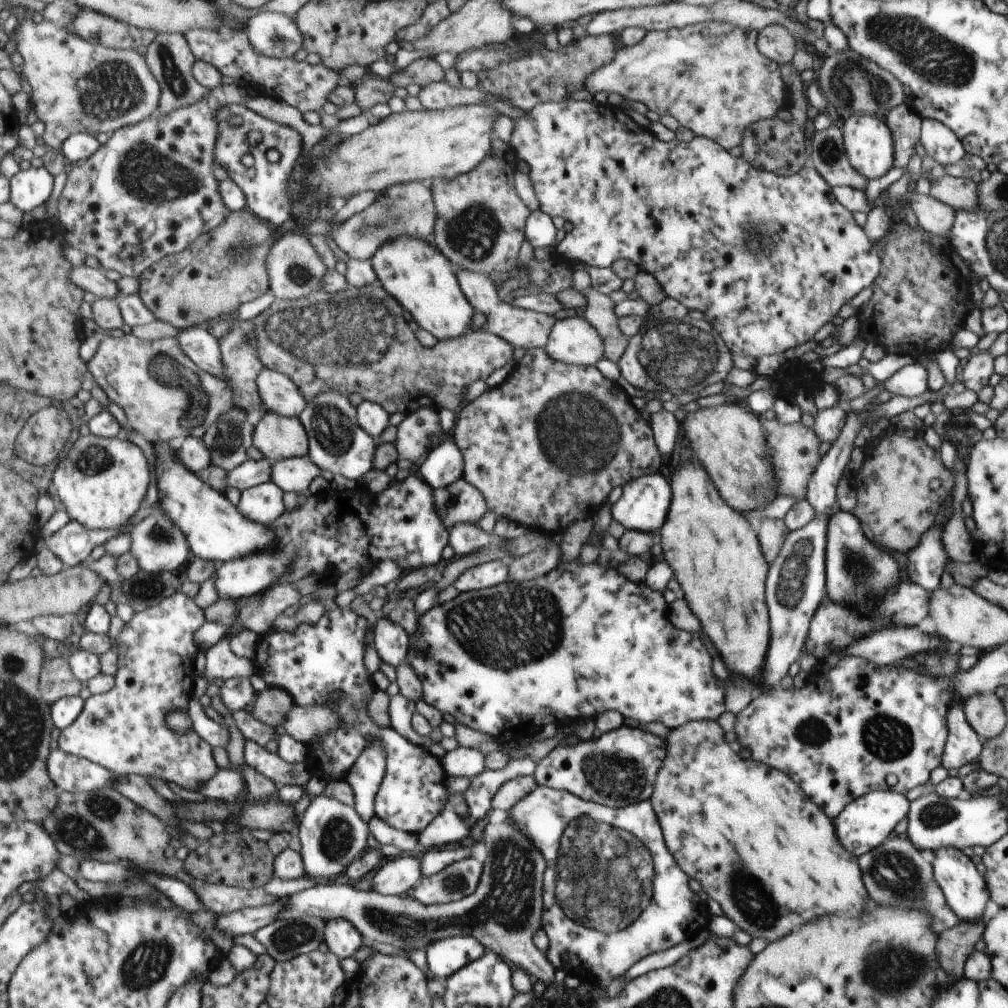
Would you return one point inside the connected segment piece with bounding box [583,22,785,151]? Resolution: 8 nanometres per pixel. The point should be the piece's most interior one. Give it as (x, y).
(709, 77)

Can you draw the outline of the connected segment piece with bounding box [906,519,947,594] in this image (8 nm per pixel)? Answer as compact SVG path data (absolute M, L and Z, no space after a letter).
M946 520L939 522L921 538L921 544L907 556L907 574L910 581L928 594L938 588L947 556L942 548L941 533Z

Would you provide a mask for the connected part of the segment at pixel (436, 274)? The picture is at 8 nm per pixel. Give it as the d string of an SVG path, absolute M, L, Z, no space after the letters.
M401 237L383 244L370 262L377 283L399 302L419 328L427 331L437 341L453 340L471 331L471 316L474 316L475 310L464 294L459 292L447 258L433 245Z

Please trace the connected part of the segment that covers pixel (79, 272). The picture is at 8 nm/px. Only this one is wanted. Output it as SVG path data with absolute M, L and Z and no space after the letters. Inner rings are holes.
M80 265L72 270L72 281L85 292L91 292L98 299L120 299L119 286L111 281L102 269Z

